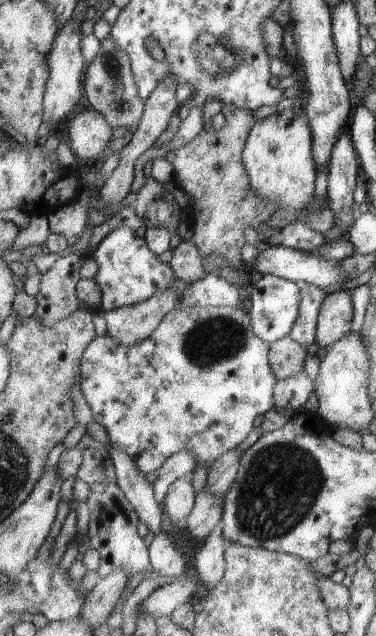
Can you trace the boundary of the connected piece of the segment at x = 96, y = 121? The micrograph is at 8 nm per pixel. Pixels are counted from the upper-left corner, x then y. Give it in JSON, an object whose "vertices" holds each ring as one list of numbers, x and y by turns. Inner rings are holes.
{"vertices":[[88,107,71,120,68,134,72,154,82,160,90,160,98,154,108,153,112,127,102,113]]}

